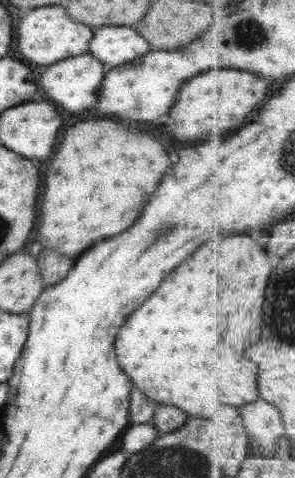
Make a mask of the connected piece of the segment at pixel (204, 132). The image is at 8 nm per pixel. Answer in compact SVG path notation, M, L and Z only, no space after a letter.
M240 69L208 70L192 76L190 80L186 80L186 84L178 88L164 128L180 142L206 138L224 140L244 126L248 118L246 114L254 112L258 104L268 96L268 86L270 84L266 78L260 78L252 72L242 72Z

